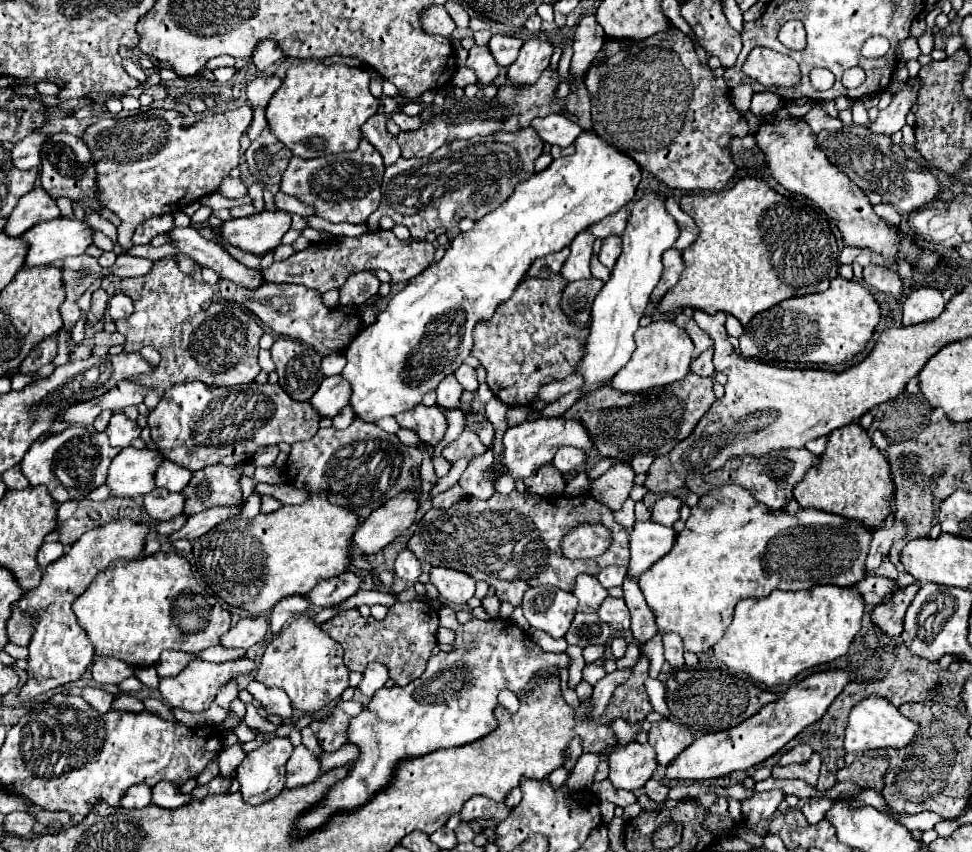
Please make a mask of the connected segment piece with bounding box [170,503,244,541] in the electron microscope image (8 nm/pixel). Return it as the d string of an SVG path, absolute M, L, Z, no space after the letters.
M244 503L234 505L234 509L222 509L222 507L218 507L218 509L206 509L202 513L196 513L194 517L188 517L186 525L180 531L176 531L174 535L170 535L170 541L176 541L176 539L188 539L188 541L192 541L192 539L204 535L212 527L216 527L218 523L230 521L236 515L240 515L242 513L242 505Z

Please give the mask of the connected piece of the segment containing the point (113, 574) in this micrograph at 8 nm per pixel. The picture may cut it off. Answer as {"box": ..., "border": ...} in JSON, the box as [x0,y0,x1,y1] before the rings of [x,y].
{"box":[72,551,230,667],"border":[[[160,551],[144,559],[116,561],[106,571],[98,573],[90,587],[74,601],[72,609],[94,643],[98,657],[116,657],[132,667],[156,665],[160,653],[166,649],[200,653],[206,647],[218,645],[220,637],[230,629],[230,613],[206,587],[198,583],[190,561],[176,551]]]}

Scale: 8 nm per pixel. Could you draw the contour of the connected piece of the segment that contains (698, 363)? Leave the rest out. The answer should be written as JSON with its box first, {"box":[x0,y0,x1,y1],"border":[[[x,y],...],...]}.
{"box":[692,349,714,377],"border":[[[708,349],[704,353],[700,353],[694,361],[692,361],[692,373],[698,373],[702,377],[712,377],[714,375],[714,363],[712,363],[712,353],[714,349]]]}

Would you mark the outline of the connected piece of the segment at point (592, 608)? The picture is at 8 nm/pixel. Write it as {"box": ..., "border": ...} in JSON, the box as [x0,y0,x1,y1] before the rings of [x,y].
{"box":[574,575,608,613],"border":[[[578,575],[574,595],[578,597],[578,611],[596,613],[602,601],[608,597],[608,591],[600,585],[594,575]]]}

